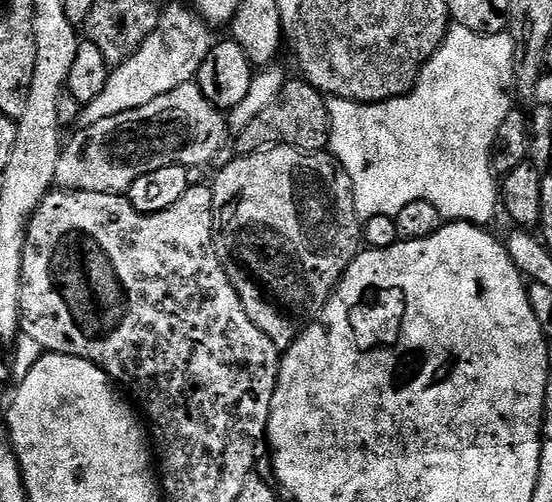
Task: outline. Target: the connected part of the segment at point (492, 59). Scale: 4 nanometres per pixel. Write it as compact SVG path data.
M451 25L447 28L447 35L443 39L443 43L437 49L437 53L433 53L431 60L425 64L425 66L419 70L419 80L415 83L415 86L411 88L407 94L397 97L396 99L387 99L383 103L354 103L348 99L327 99L327 112L331 118L331 142L329 144L330 154L333 156L336 163L340 167L345 169L345 173L349 177L349 181L353 185L353 201L355 202L355 208L359 214L360 220L368 219L369 217L381 217L382 215L390 215L394 217L397 213L401 213L401 209L405 209L405 205L411 204L413 201L429 201L429 205L434 205L437 210L443 215L444 220L454 221L457 223L473 223L477 227L486 228L487 223L491 223L495 219L495 210L498 212L501 207L501 187L497 182L497 176L494 171L491 170L491 146L493 141L497 137L497 128L501 126L501 121L505 121L505 117L512 111L513 103L511 103L511 95L513 99L513 92L515 91L515 46L511 40L510 34L504 33L502 35L474 35L469 29L460 27L458 25Z

